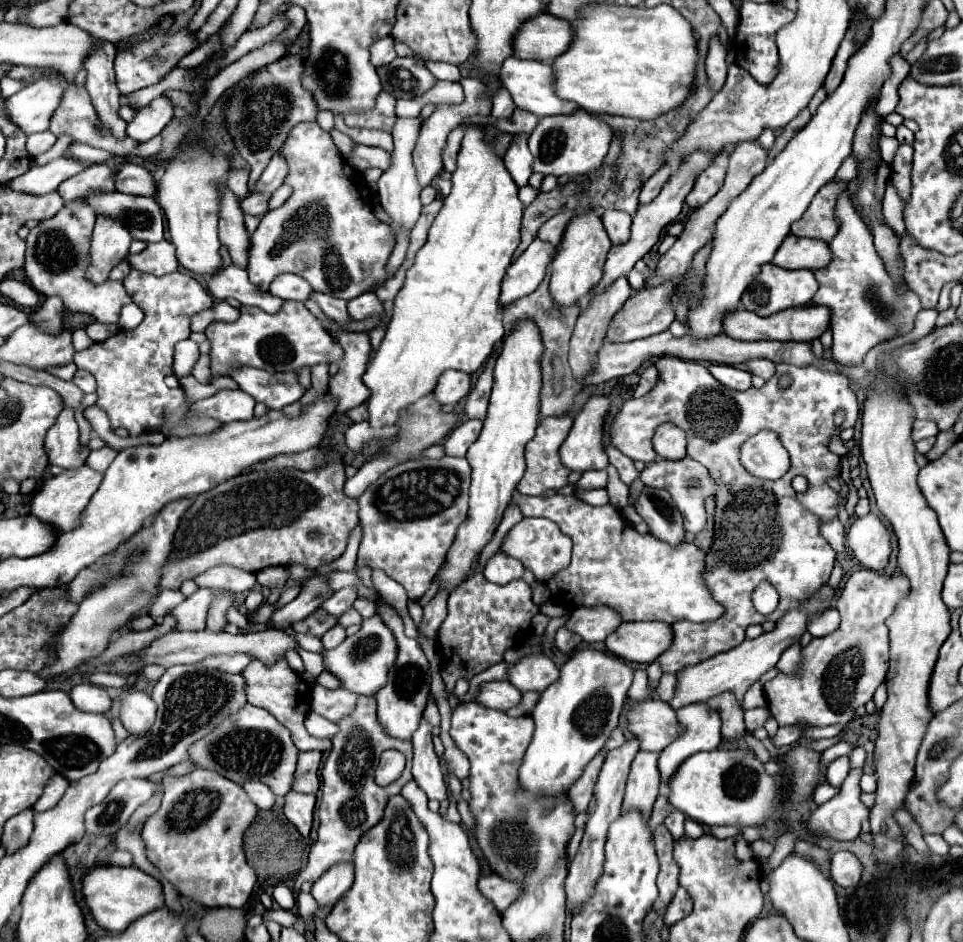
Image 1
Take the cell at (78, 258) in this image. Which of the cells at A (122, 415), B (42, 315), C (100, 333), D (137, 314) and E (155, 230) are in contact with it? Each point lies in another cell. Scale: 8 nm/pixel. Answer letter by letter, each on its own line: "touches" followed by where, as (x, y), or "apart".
A: touches (126, 291)
B: touches (59, 298)
C: touches (106, 322)
D: touches (120, 311)
E: touches (90, 207)

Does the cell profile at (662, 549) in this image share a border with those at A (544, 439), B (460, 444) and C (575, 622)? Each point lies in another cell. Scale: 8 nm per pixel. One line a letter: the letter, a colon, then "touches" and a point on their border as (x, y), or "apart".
A: touches (527, 494)
B: apart
C: touches (604, 605)

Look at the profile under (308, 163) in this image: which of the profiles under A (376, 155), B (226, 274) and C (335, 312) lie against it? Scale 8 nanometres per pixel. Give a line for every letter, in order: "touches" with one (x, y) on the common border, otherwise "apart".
A: touches (353, 167)
B: touches (255, 284)
C: touches (330, 294)

